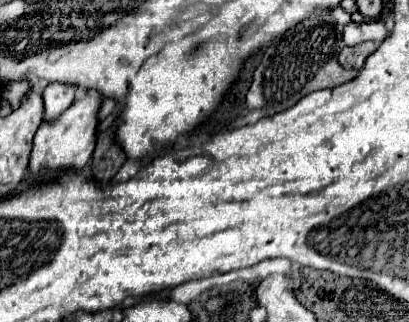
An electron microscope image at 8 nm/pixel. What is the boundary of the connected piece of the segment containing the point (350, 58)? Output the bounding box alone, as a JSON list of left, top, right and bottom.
[340,42,376,70]

